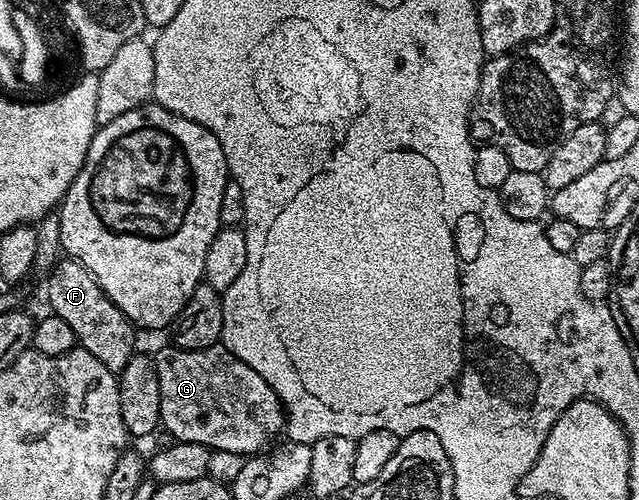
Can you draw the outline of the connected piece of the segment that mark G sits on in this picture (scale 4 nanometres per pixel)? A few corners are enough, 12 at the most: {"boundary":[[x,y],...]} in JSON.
{"boundary":[[220,343],[155,353],[160,427],[242,458],[282,435],[263,374]]}

